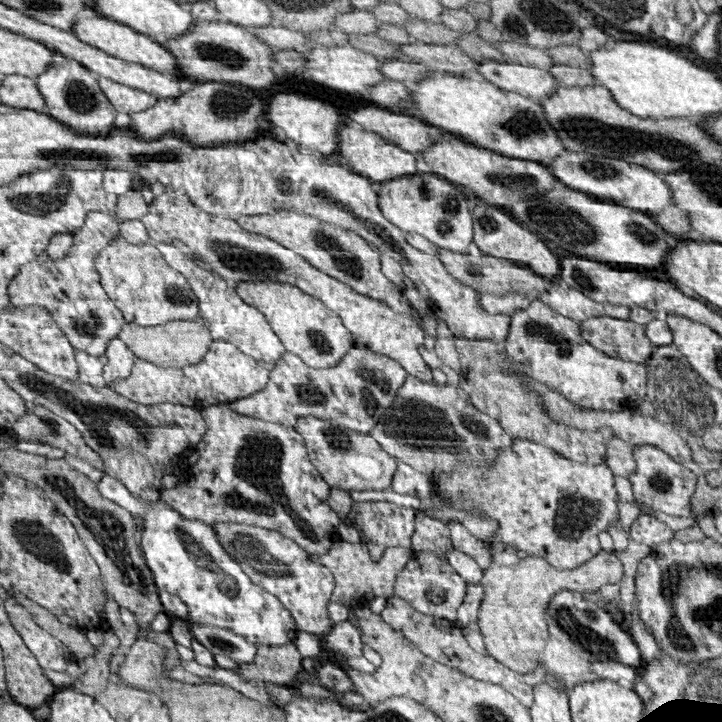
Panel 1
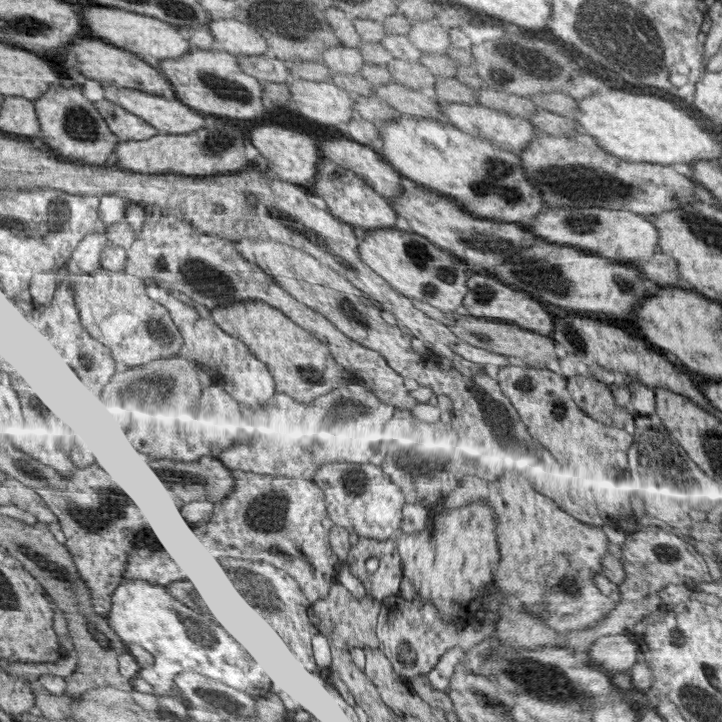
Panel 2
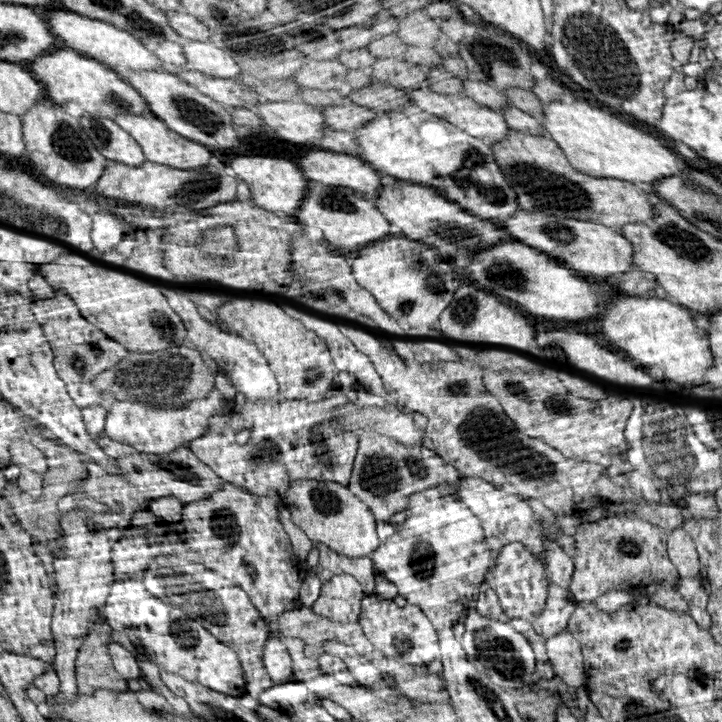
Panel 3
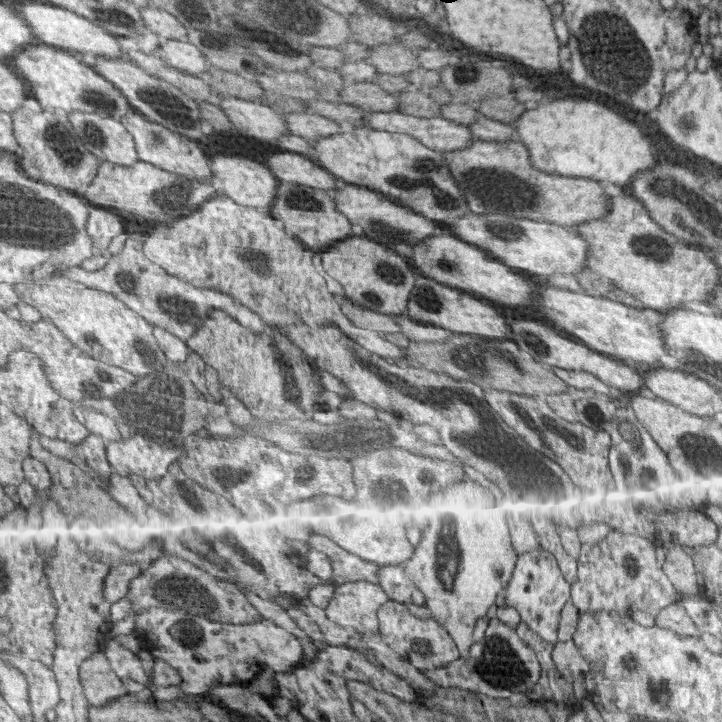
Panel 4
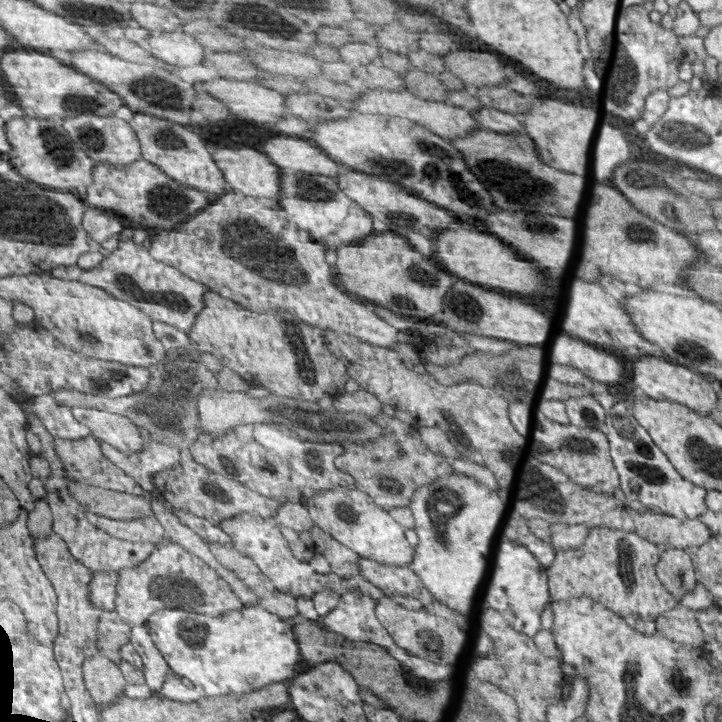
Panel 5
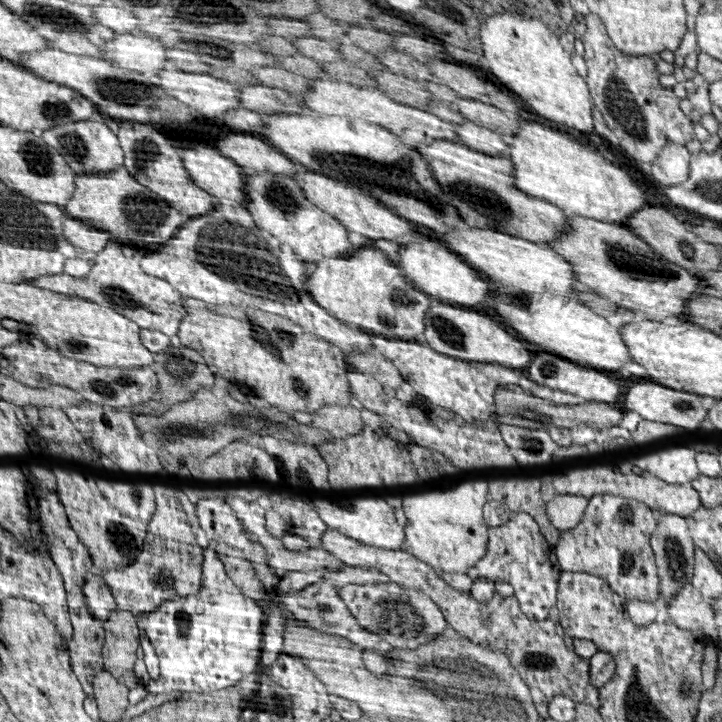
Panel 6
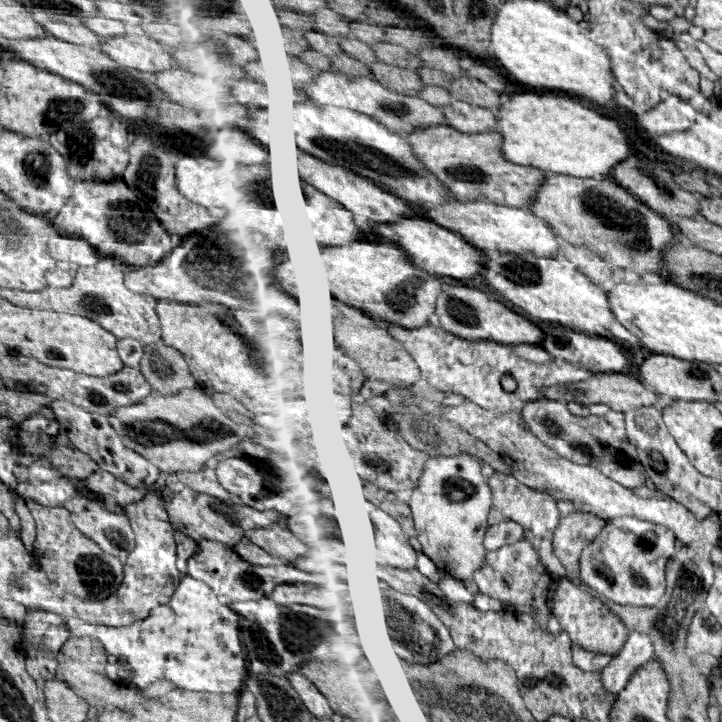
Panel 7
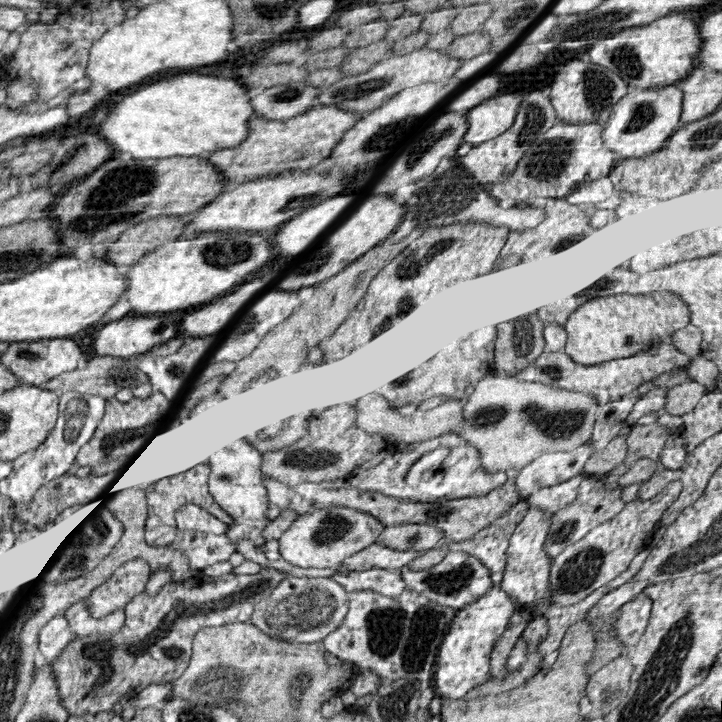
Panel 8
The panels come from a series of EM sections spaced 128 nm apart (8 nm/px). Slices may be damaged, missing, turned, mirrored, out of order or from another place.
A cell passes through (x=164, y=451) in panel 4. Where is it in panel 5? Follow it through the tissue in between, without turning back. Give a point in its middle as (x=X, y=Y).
(x=157, y=457)

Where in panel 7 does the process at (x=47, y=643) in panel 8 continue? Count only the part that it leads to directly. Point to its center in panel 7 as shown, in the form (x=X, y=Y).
(x=640, y=649)

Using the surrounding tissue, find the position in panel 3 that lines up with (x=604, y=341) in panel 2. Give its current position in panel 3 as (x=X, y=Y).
(x=595, y=359)

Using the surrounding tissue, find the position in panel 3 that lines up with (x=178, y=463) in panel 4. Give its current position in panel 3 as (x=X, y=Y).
(x=185, y=445)

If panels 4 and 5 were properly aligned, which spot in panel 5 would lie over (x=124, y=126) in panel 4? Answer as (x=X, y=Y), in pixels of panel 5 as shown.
(x=129, y=123)

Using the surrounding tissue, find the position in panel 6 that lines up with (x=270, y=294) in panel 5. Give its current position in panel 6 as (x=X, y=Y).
(x=261, y=305)

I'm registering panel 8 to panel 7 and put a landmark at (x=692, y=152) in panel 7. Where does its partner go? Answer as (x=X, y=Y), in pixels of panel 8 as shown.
(x=18, y=127)

